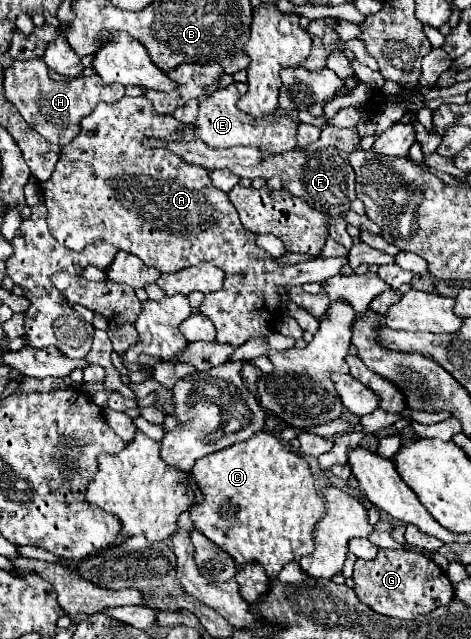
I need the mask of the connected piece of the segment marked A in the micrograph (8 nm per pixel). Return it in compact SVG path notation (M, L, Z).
M124 96L116 104L98 104L96 110L82 120L82 130L76 140L62 148L54 174L40 184L44 206L48 208L46 222L52 236L60 244L76 252L80 252L94 240L108 240L110 244L138 256L140 260L144 260L144 264L154 266L160 272L176 272L198 262L212 262L214 266L222 268L226 274L224 286L218 292L205 295L204 302L200 304L200 314L210 318L216 326L218 342L238 348L250 338L268 336L272 332L270 326L276 318L274 310L280 310L280 294L276 292L278 286L294 288L312 282L312 278L318 278L318 282L322 284L324 280L340 274L340 268L348 264L348 258L312 258L308 262L280 266L270 254L256 246L258 236L248 232L240 224L238 212L228 194L208 184L208 172L204 172L204 168L184 164L180 156L174 156L166 148L158 148L156 152L148 152L148 148L142 148L142 140L146 140L148 136L168 140L192 140L192 130L184 134L176 132L176 128L180 126L184 124L174 120L172 116L156 116L152 112L152 104L148 104L144 96Z

